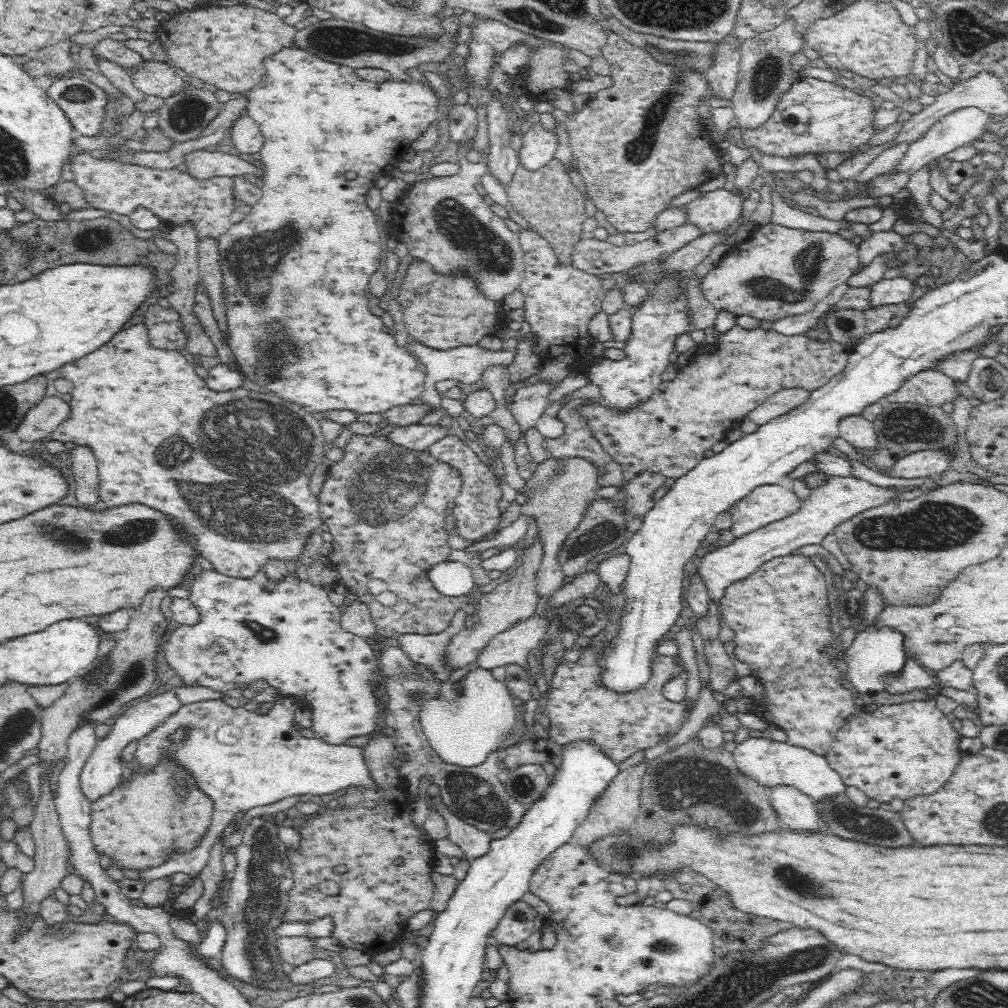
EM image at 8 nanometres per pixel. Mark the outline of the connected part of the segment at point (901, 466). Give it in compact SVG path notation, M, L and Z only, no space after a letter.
M916 450L904 456L894 456L890 474L901 478L936 477L950 468L950 456L944 451Z

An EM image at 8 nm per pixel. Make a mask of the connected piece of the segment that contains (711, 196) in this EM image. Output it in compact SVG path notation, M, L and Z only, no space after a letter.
M728 189L704 191L700 198L694 198L682 206L688 212L690 225L696 226L702 234L724 234L728 227L738 222L746 197L748 193L738 194Z

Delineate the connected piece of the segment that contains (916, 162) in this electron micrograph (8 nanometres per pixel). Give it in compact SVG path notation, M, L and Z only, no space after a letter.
M962 106L944 116L940 116L926 132L924 137L908 144L906 155L898 164L897 171L908 175L921 173L927 166L931 167L935 159L958 149L960 146L977 140L984 132L986 124L991 120L990 115L977 106Z

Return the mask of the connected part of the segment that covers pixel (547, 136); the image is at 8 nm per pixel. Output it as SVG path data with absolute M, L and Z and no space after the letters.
M542 124L527 126L522 136L522 148L517 154L520 168L532 171L545 166L555 159L558 144L558 136Z

